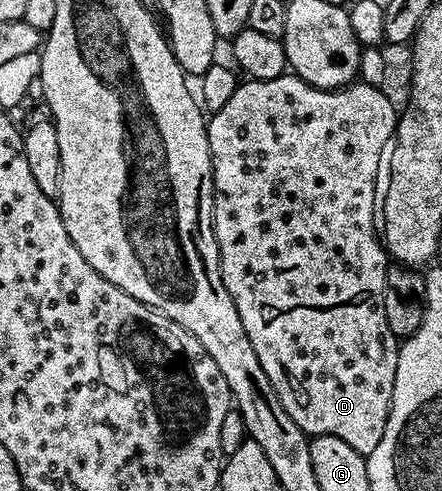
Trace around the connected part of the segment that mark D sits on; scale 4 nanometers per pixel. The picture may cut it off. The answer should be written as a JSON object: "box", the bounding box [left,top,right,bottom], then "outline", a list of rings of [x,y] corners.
{"box":[207,72,401,456],"outline":[[[288,72],[273,80],[244,81],[235,89],[225,108],[210,115],[207,124],[211,184],[215,195],[211,222],[215,226],[215,239],[219,245],[219,267],[225,288],[229,296],[233,296],[235,307],[241,316],[241,324],[245,324],[245,332],[249,332],[253,352],[257,352],[257,360],[261,360],[261,368],[265,368],[265,376],[269,376],[273,392],[277,392],[277,400],[281,400],[285,412],[289,412],[289,416],[297,420],[304,434],[337,436],[337,440],[345,440],[349,448],[364,456],[371,454],[373,448],[381,444],[381,436],[385,436],[385,424],[389,420],[393,400],[393,384],[397,380],[397,360],[401,345],[400,339],[396,338],[385,320],[383,289],[389,256],[384,250],[384,243],[377,235],[377,195],[381,190],[379,169],[382,166],[384,169],[385,153],[396,135],[397,123],[397,106],[395,110],[385,91],[386,89],[358,80],[339,90],[322,90]]]}

